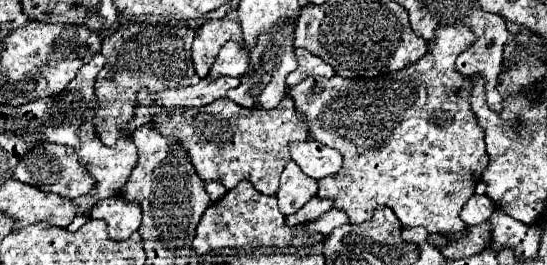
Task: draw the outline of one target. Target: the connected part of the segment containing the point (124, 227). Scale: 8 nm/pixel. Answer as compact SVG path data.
M120 195L102 199L92 207L92 219L102 219L108 225L108 235L114 241L124 241L138 231L142 211L138 203L126 203Z

